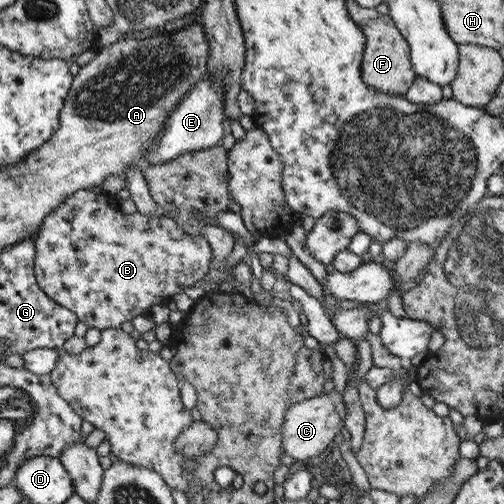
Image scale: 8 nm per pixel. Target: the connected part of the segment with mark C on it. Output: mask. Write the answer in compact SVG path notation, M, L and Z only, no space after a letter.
M331 390L287 407L280 427L280 441L283 454L293 458L295 461L319 456L344 426L343 420L347 408L343 405L341 398L341 394Z

